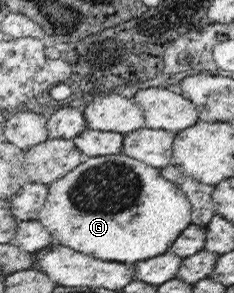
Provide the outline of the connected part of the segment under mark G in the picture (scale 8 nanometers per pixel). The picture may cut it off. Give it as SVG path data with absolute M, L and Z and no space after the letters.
M123 153L101 157L86 157L79 167L75 167L75 169L71 170L67 175L64 175L62 178L59 178L57 181L54 181L47 186L48 194L37 217L41 222L41 225L43 225L43 227L52 235L53 239L57 240L60 244L81 253L87 253L87 255L99 258L103 261L116 261L132 265L138 261L163 255L168 252L168 249L174 244L174 241L181 235L181 233L183 233L183 230L188 225L192 224L192 205L190 204L189 198L185 195L185 192L183 192L183 190L176 184L167 181L167 179L161 176L159 170Z

